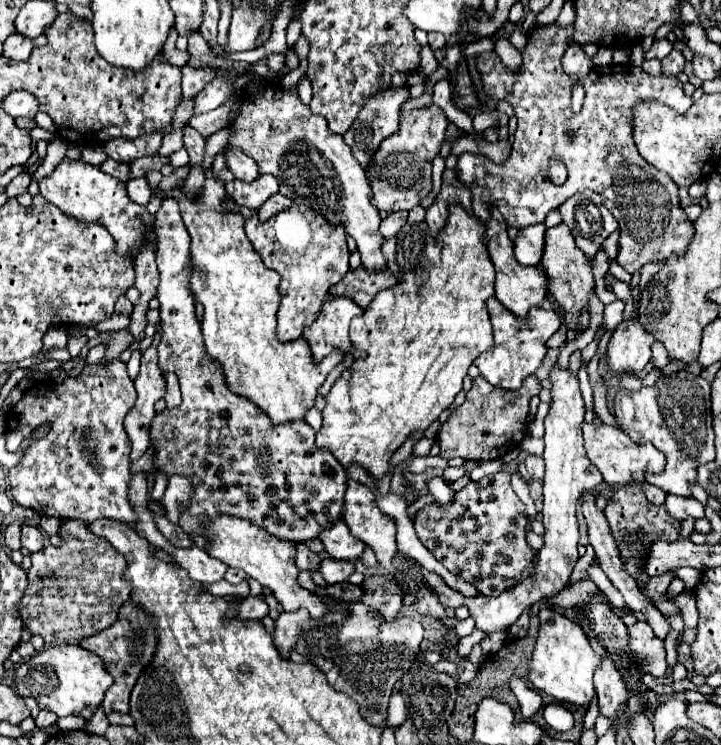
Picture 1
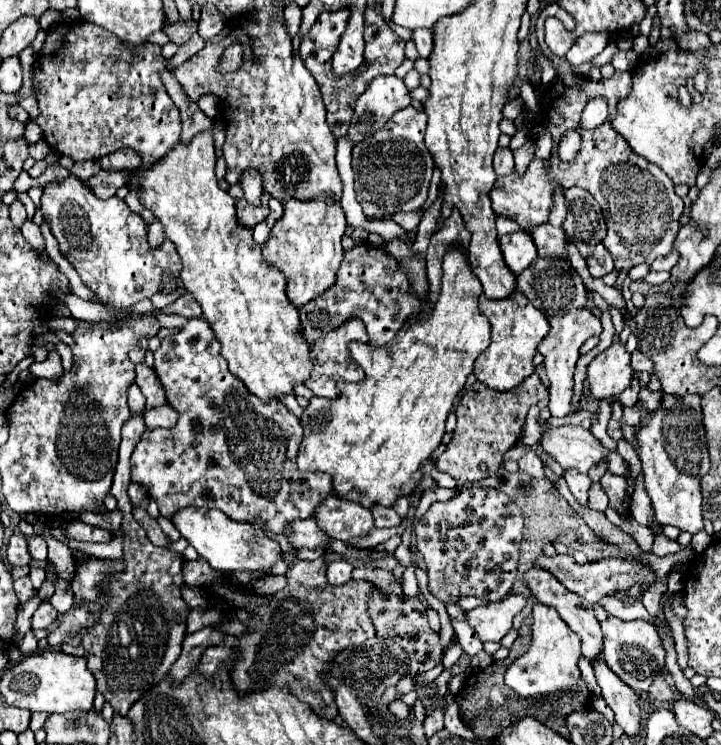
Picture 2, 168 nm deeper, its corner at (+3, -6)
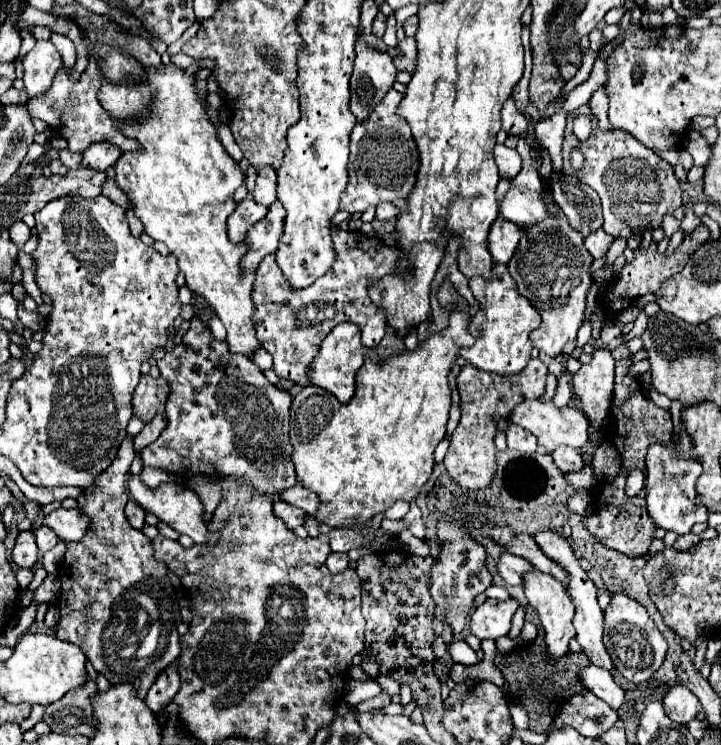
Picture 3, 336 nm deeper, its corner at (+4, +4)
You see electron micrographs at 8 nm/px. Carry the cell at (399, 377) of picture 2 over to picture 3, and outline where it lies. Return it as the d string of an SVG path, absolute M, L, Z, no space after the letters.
M443 284L439 290L439 302L443 306L457 304L451 312L449 326L429 340L419 344L415 352L403 352L387 362L373 364L369 358L357 372L357 390L349 404L339 404L335 396L319 386L305 386L291 402L291 432L289 440L293 446L291 460L295 464L297 482L315 492L321 500L317 508L317 522L331 528L347 528L353 524L369 522L375 514L385 512L393 502L405 500L413 502L423 484L431 478L435 460L433 452L445 436L445 424L451 406L451 388L447 384L447 374L451 364L459 358L459 350L475 344L469 334L469 314L465 300L459 298L451 284Z

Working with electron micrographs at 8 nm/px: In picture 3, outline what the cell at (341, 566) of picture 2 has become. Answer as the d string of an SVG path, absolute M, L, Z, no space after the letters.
M329 554L329 558L327 558L327 568L329 568L329 572L331 574L339 574L339 572L343 572L345 568L349 566L349 558L347 558L347 554Z

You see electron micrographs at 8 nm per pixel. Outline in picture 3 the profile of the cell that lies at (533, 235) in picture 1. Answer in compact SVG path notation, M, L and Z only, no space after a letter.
M497 216L497 220L491 224L491 230L487 236L487 248L493 256L493 260L507 264L517 248L519 238L521 238L521 228L517 224L511 224L503 216Z

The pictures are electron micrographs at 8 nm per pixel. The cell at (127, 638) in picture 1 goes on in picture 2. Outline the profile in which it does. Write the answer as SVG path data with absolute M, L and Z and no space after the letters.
M144 412L132 414L128 422L122 426L122 444L120 456L116 464L116 474L112 482L110 494L118 500L118 508L124 514L124 558L122 560L98 560L92 558L86 564L76 568L76 576L70 586L74 592L74 602L80 600L96 600L100 580L110 574L110 584L102 590L110 594L110 602L100 612L100 620L94 628L82 630L64 640L60 646L62 652L84 656L88 660L88 670L94 674L98 690L104 694L106 702L112 704L114 712L126 716L130 706L142 696L140 688L150 688L158 684L166 672L172 668L176 658L180 656L182 640L186 634L186 618L190 608L186 602L172 598L172 594L180 594L182 580L182 564L184 558L178 552L168 548L158 548L148 542L144 530L132 518L132 504L128 502L128 484L130 484L130 454L146 430Z

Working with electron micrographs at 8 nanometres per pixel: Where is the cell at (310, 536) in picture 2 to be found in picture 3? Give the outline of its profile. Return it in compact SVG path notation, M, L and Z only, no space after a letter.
M277 500L277 502L273 504L273 512L275 512L275 516L279 516L279 518L285 522L285 526L287 526L289 530L295 530L297 526L303 526L303 524L305 524L305 514L303 514L303 510L301 510L301 508L295 508L295 506L287 504L287 502Z

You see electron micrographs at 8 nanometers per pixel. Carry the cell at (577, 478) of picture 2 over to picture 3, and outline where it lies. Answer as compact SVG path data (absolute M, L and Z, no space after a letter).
M557 448L551 456L563 472L577 472L585 466L581 460L581 452L575 452L575 448Z

